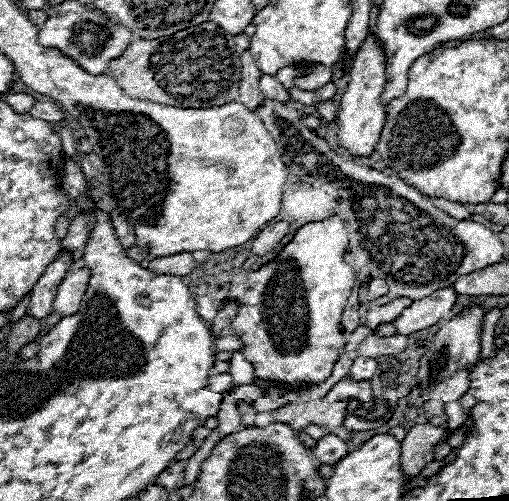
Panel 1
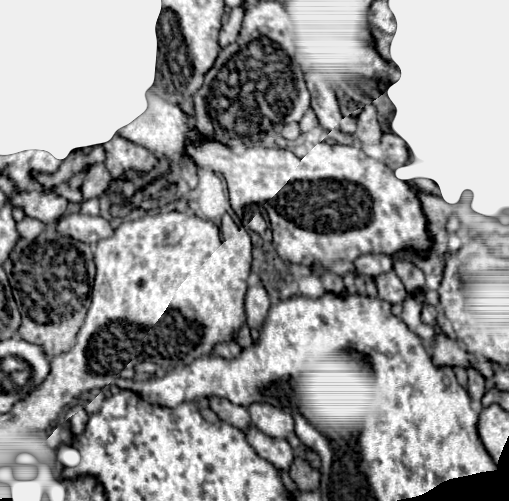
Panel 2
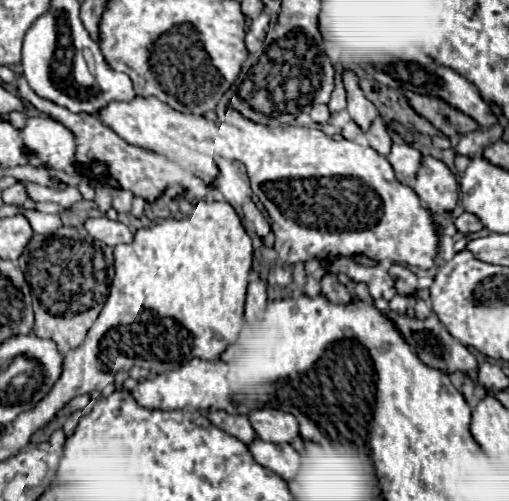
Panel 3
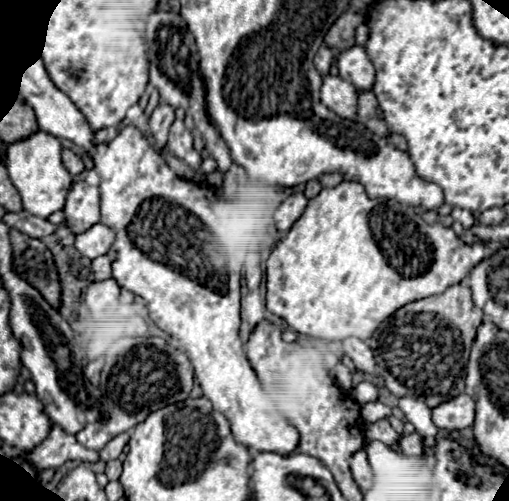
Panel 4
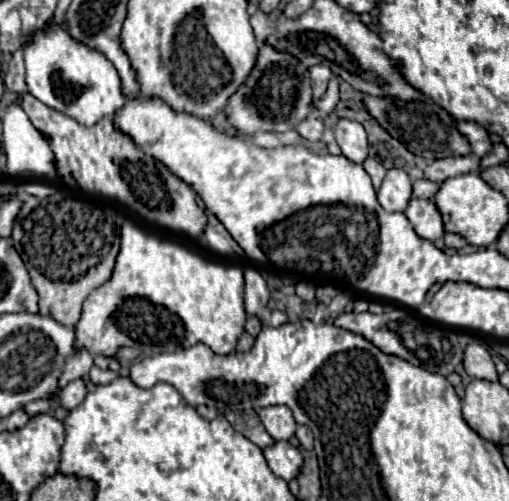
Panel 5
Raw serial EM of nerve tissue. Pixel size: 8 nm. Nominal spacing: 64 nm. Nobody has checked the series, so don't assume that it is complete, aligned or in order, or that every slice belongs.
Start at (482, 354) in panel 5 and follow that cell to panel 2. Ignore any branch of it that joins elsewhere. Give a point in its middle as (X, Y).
(504, 380)

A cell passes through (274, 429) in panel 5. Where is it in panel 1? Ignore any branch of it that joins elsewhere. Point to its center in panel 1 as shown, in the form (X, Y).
(68, 296)

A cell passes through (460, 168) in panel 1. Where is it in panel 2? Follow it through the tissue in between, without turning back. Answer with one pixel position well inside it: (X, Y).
(161, 25)

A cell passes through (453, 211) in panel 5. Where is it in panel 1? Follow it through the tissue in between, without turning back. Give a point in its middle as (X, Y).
(366, 487)

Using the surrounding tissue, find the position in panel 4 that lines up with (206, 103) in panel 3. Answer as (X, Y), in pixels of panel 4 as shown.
(197, 410)

